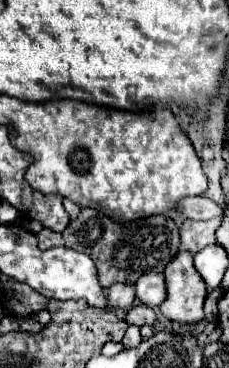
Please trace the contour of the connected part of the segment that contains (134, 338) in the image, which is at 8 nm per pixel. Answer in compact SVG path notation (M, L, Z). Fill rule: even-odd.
M130 325L128 331L126 331L126 335L124 335L124 339L122 339L124 347L126 347L126 349L136 347L140 341L142 341L142 337L140 337L140 327L138 327L138 325Z

